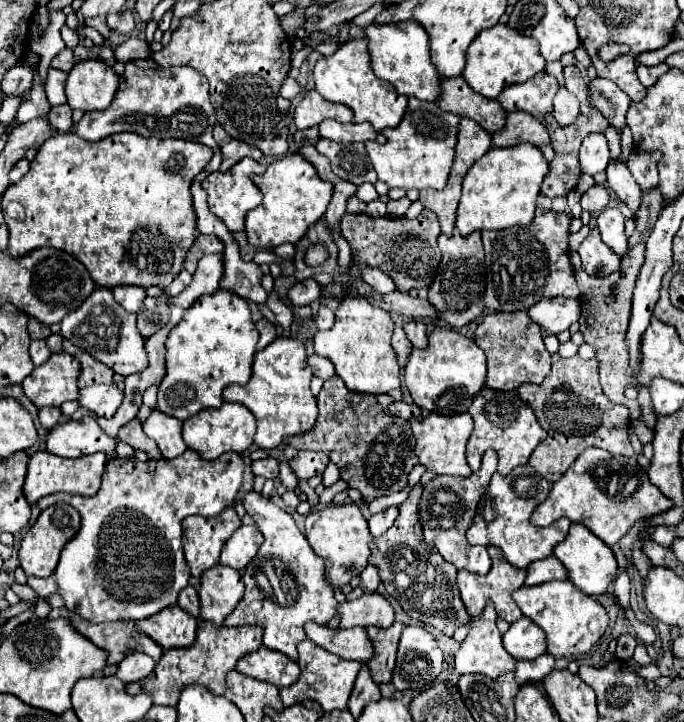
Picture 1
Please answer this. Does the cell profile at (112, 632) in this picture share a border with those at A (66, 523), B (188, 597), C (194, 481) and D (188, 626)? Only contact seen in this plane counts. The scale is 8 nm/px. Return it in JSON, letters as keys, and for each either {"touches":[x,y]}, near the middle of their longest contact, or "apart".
{"A":"apart","B":"apart","C":{"touches":[92,622]},"D":{"touches":[148,636]}}

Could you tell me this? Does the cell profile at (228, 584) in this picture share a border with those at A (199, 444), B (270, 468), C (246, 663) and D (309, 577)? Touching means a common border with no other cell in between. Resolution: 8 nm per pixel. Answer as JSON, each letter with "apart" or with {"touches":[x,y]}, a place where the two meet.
{"A":"apart","B":"apart","C":"apart","D":{"touches":[238,601]}}

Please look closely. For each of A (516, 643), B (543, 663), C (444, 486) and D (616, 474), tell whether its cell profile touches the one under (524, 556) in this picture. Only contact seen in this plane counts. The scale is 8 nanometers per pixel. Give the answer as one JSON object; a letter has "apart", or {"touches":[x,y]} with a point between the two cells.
{"A":"apart","B":"apart","C":{"touches":[475,514]},"D":{"touches":[552,521]}}

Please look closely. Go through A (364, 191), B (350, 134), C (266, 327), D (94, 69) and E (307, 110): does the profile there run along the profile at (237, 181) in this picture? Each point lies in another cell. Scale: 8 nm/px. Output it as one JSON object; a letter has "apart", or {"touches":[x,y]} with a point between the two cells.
{"A":"apart","B":"apart","C":"apart","D":"apart","E":"apart"}

